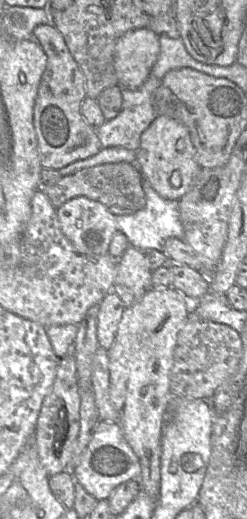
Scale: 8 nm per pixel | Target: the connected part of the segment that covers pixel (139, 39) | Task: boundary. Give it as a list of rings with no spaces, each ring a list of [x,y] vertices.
[[[140,28],[126,32],[116,44],[114,67],[122,89],[139,88],[160,53],[159,36],[149,28]]]

